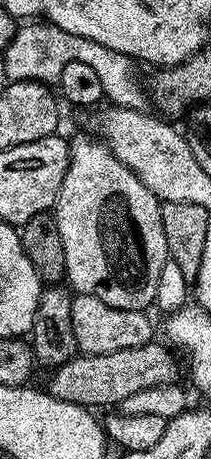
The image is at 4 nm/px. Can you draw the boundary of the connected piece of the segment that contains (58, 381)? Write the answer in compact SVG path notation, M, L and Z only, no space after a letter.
M158 341L147 342L141 348L121 348L117 352L104 354L76 353L74 358L50 371L51 379L45 383L45 389L57 400L65 400L69 404L88 408L122 407L123 402L129 400L129 396L137 396L137 392L145 392L158 386L170 386L180 381L181 362L176 351Z

